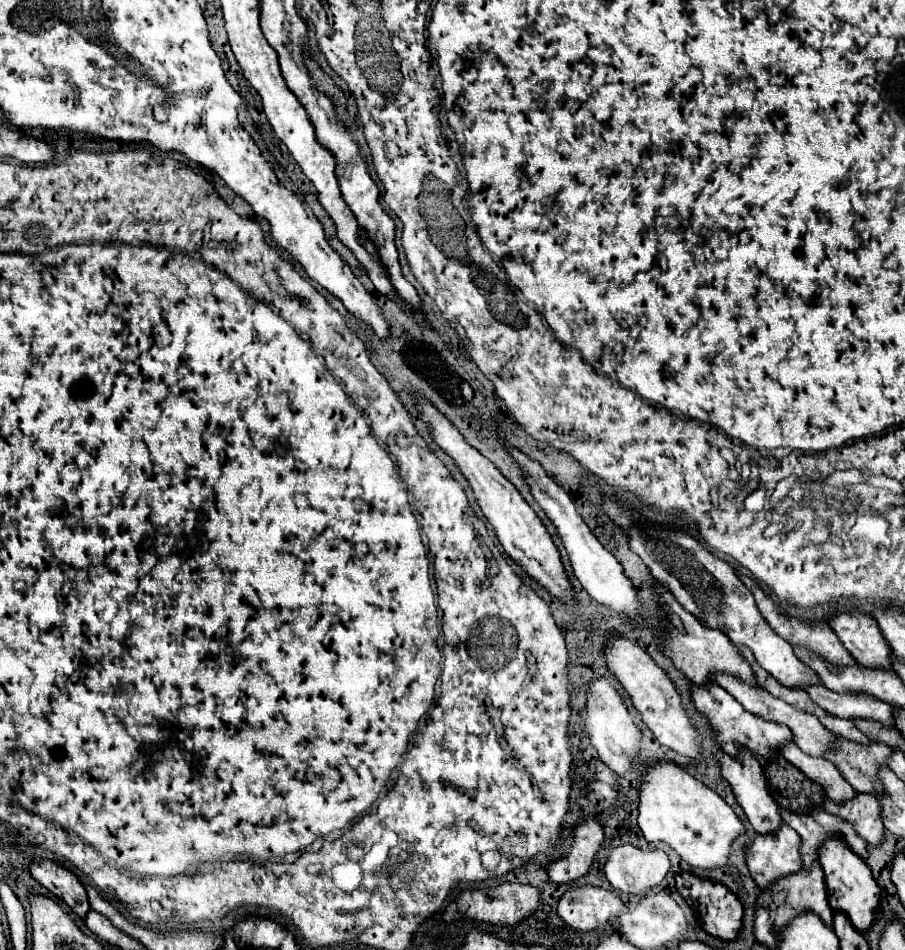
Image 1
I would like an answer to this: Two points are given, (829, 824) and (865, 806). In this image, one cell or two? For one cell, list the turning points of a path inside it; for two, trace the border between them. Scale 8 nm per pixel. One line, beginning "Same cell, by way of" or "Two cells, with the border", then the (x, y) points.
Two cells, with the border (822, 808), (831, 815), (843, 818), (843, 821), (851, 822), (851, 825), (854, 825), (854, 828), (858, 830), (859, 835), (863, 837), (868, 845)

